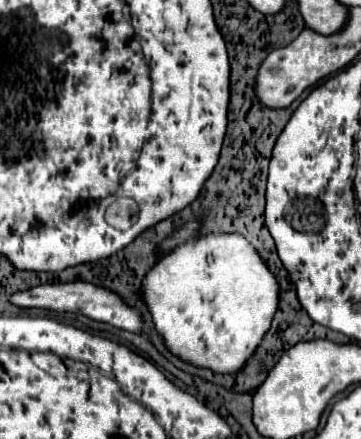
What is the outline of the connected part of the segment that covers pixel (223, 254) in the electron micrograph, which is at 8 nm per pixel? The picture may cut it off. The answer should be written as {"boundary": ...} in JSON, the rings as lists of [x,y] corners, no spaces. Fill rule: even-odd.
{"boundary":[[[216,231],[190,239],[158,259],[158,263],[142,279],[140,299],[146,303],[154,329],[172,355],[196,369],[236,375],[248,365],[270,331],[274,313],[278,311],[280,285],[262,255],[242,233]]]}

